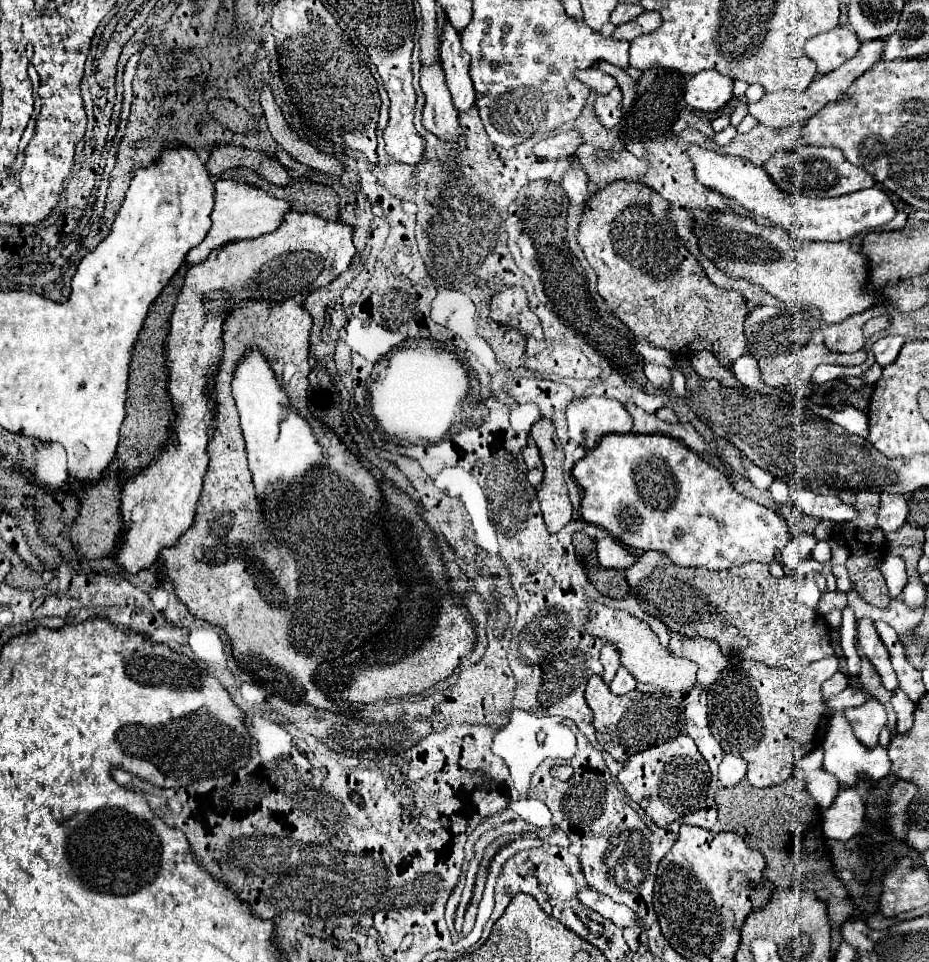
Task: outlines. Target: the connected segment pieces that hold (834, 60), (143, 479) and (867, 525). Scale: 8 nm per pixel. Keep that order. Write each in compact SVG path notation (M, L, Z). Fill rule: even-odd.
M837 25L827 33L811 37L805 43L805 55L817 65L819 75L827 75L841 67L845 61L849 61L859 47L861 41L849 27Z
M287 213L283 225L277 227L277 231L261 235L257 239L247 241L233 241L223 247L217 247L211 251L211 255L193 265L187 271L185 283L181 287L181 293L177 297L177 305L171 315L171 327L167 337L167 391L171 395L173 413L175 413L175 435L169 439L169 443L163 447L163 453L157 455L157 459L143 467L141 473L129 477L123 485L121 493L121 517L123 527L127 531L127 537L117 551L115 559L127 573L139 573L141 569L151 567L157 559L163 547L175 545L179 535L183 535L195 517L195 507L201 495L203 477L207 471L209 455L207 455L207 443L209 443L209 429L213 425L215 417L215 381L217 381L217 369L221 363L221 331L227 315L235 309L237 303L247 299L267 299L267 301L285 301L295 299L301 303L309 293L313 293L319 287L329 285L333 279L337 279L343 271L349 269L351 259L355 255L355 245L351 241L353 229L349 225L343 225L341 221L325 221L313 213Z
M861 491L861 493L841 493L839 499L851 507L855 507L859 511L859 517L853 519L853 521L843 521L843 523L835 523L833 525L833 531L831 531L831 537L843 541L847 547L849 547L849 559L845 563L847 571L849 571L849 577L853 581L853 587L855 591L873 607L879 607L879 609L887 609L889 607L889 593L887 593L887 585L885 585L885 579L877 567L877 563L881 561L881 557L885 557L889 553L887 549L887 539L885 539L885 533L877 527L877 509L879 509L879 495L877 493L871 493L871 491Z

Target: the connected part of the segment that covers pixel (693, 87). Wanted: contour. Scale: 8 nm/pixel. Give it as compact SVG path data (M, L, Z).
M701 71L687 83L685 101L699 111L717 111L733 97L733 79L717 71Z

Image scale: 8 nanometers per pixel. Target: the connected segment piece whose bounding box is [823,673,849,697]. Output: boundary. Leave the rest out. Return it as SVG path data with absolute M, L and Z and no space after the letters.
M835 673L833 681L827 681L827 691L823 691L823 697L841 693L841 691L847 687L847 683L849 683L849 681L845 681L845 675L843 675L843 673Z

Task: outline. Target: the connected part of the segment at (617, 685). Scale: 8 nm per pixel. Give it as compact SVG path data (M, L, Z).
M619 667L619 671L617 671L613 683L609 685L609 689L611 689L615 695L625 695L625 693L633 691L635 685L637 685L635 677L633 677L629 671L625 671L623 667Z

